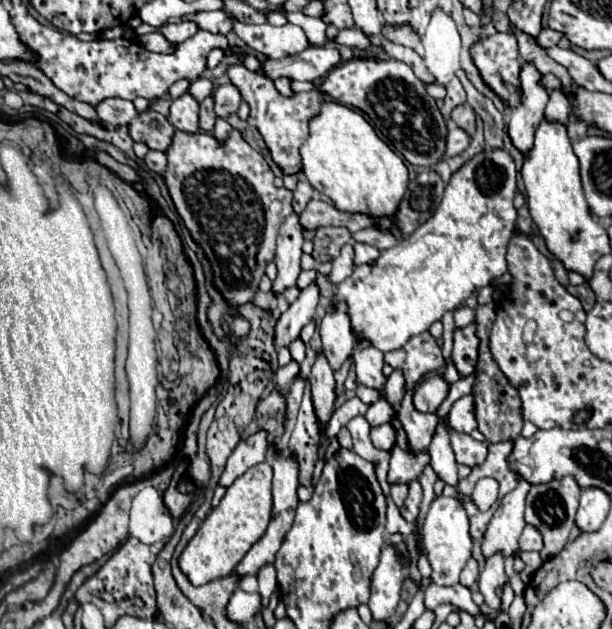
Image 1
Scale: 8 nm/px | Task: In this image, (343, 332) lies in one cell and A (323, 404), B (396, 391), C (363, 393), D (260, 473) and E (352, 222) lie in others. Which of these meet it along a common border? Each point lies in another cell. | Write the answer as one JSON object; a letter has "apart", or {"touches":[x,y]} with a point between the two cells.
{"A":{"touches":[327,362]},"B":"apart","C":"apart","D":"apart","E":"apart"}

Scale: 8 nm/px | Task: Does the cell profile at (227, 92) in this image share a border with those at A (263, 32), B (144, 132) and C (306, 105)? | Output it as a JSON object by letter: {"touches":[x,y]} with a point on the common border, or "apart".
{"A":"apart","B":"apart","C":{"touches":[236,88]}}

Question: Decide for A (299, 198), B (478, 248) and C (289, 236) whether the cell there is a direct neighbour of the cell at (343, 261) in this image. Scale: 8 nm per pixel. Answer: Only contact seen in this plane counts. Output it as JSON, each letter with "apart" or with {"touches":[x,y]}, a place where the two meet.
{"A":"apart","B":{"touches":[347,276]},"C":"apart"}

